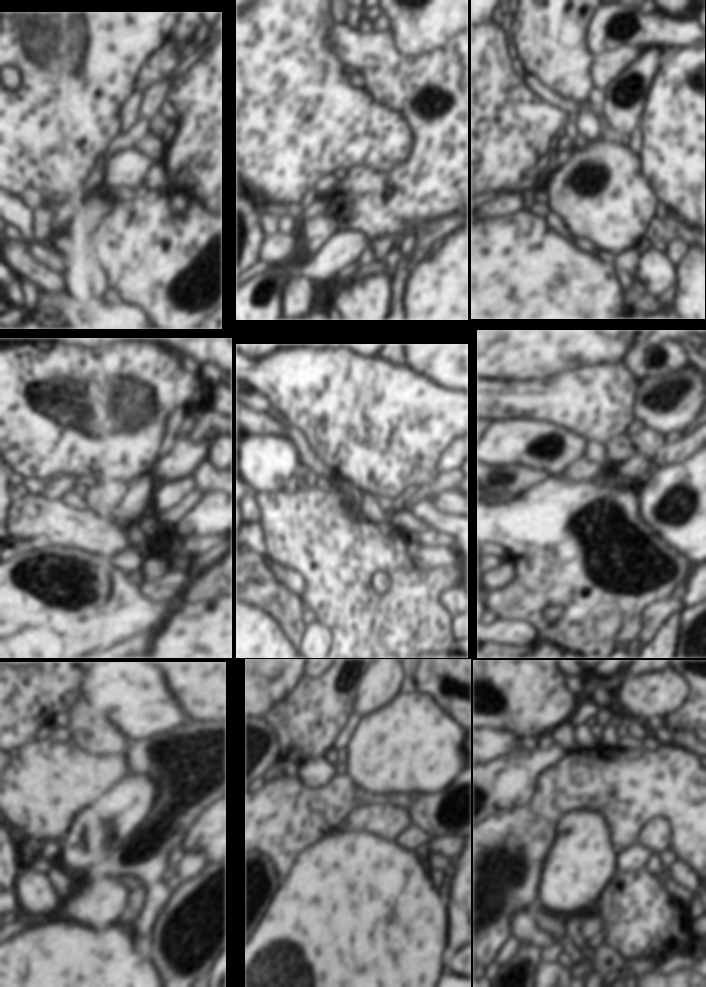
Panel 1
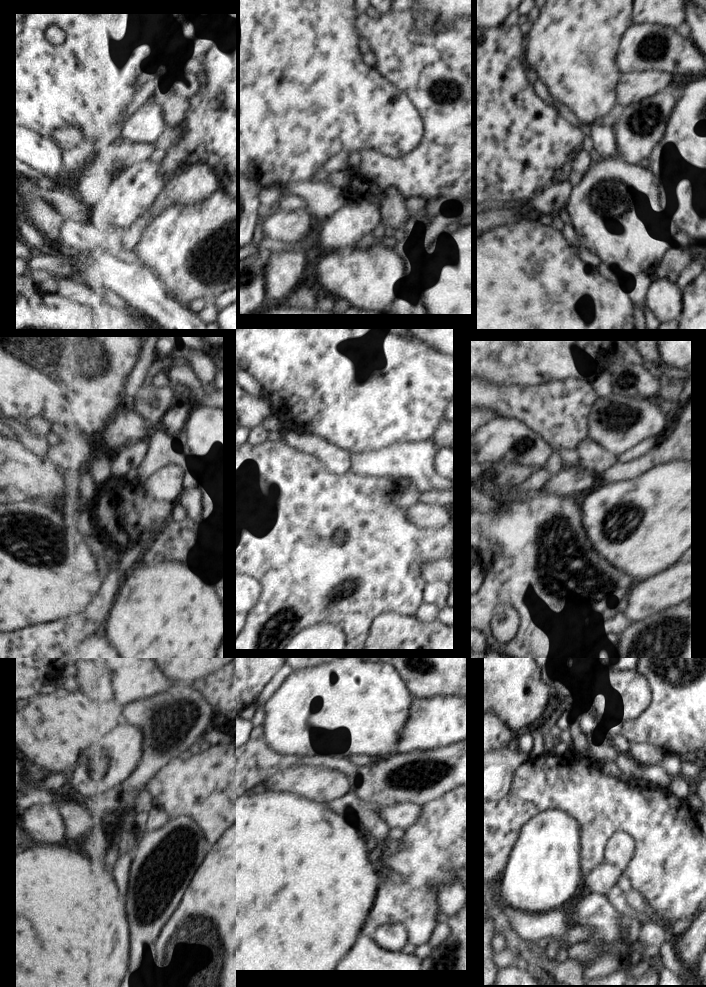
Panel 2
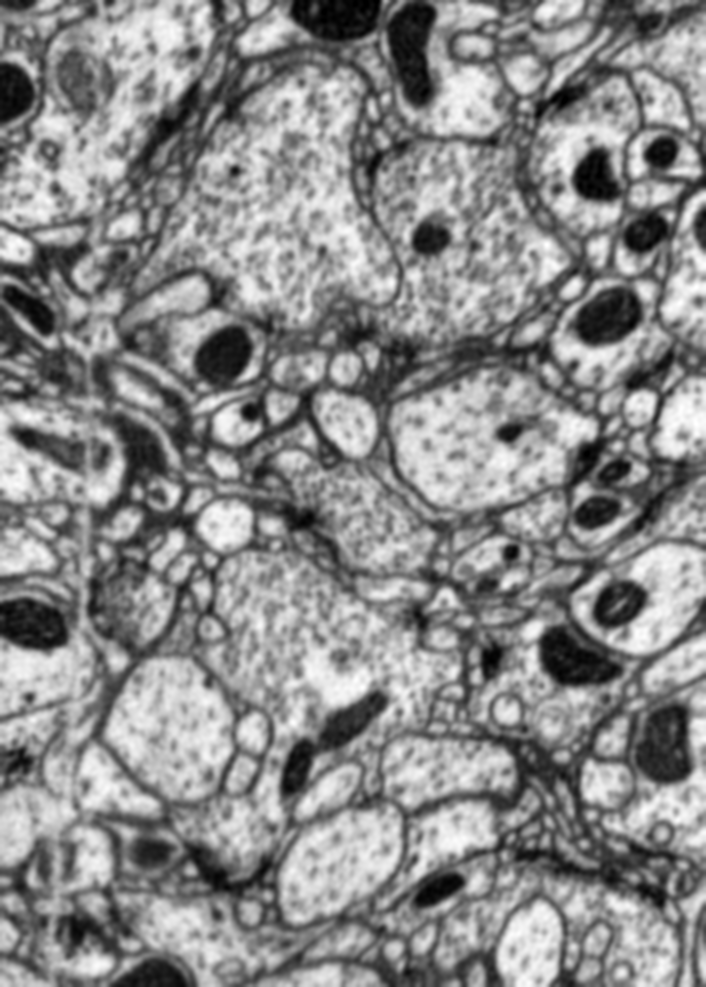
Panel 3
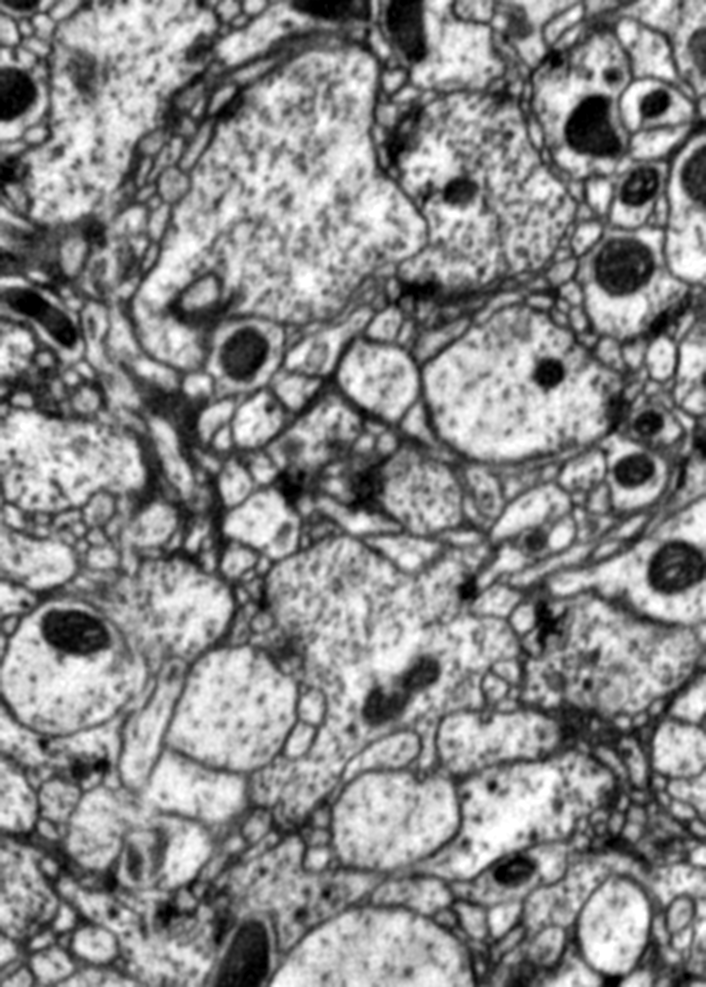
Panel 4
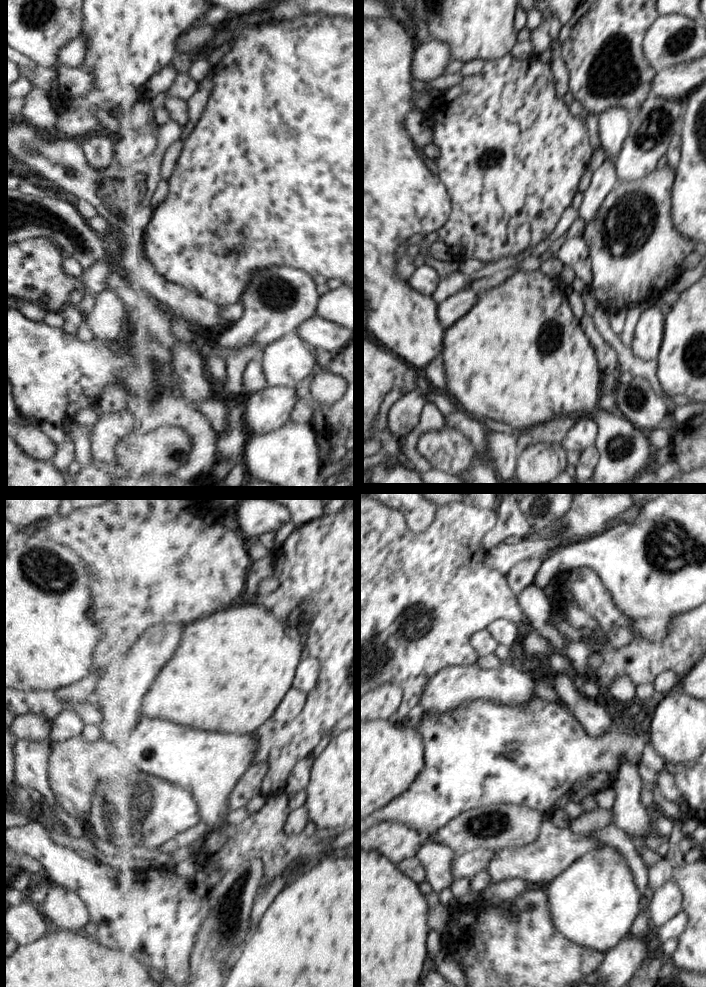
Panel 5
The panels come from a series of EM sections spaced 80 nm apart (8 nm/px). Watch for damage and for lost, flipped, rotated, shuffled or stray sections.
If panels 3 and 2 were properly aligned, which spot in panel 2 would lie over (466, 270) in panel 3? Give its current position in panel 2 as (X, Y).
(489, 135)

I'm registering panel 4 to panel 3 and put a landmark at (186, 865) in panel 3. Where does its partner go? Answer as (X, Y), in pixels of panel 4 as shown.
(260, 827)

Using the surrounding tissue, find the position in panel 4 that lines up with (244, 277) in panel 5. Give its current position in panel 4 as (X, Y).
(214, 346)

